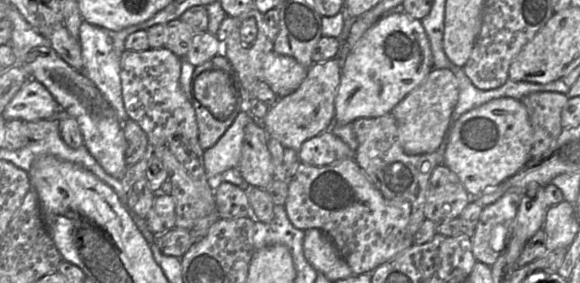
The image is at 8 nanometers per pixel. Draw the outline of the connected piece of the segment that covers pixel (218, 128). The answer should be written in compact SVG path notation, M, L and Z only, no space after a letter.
M191 98L190 101L195 109L199 131L199 143L204 150L214 146L232 125L238 113L242 109L245 109L242 101L239 101L237 110L229 118L226 120L218 120L196 98Z

